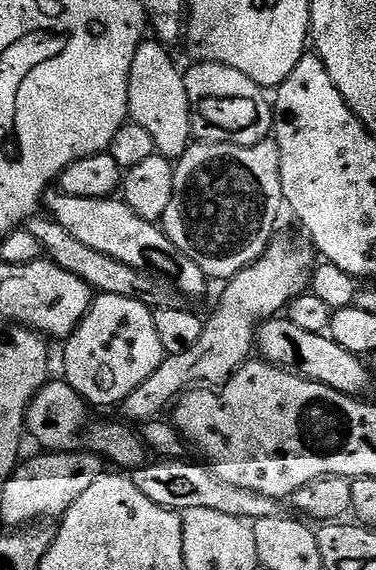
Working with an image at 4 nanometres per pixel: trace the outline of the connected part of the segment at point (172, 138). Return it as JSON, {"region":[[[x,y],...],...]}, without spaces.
{"region":[[[155,38],[145,39],[138,46],[128,75],[128,115],[131,123],[142,126],[142,130],[146,130],[146,134],[150,134],[150,138],[154,138],[156,152],[166,157],[167,160],[175,162],[188,149],[193,135],[192,123],[190,122],[190,102],[186,94],[184,72],[172,61],[172,56],[168,52],[171,51]]]}

